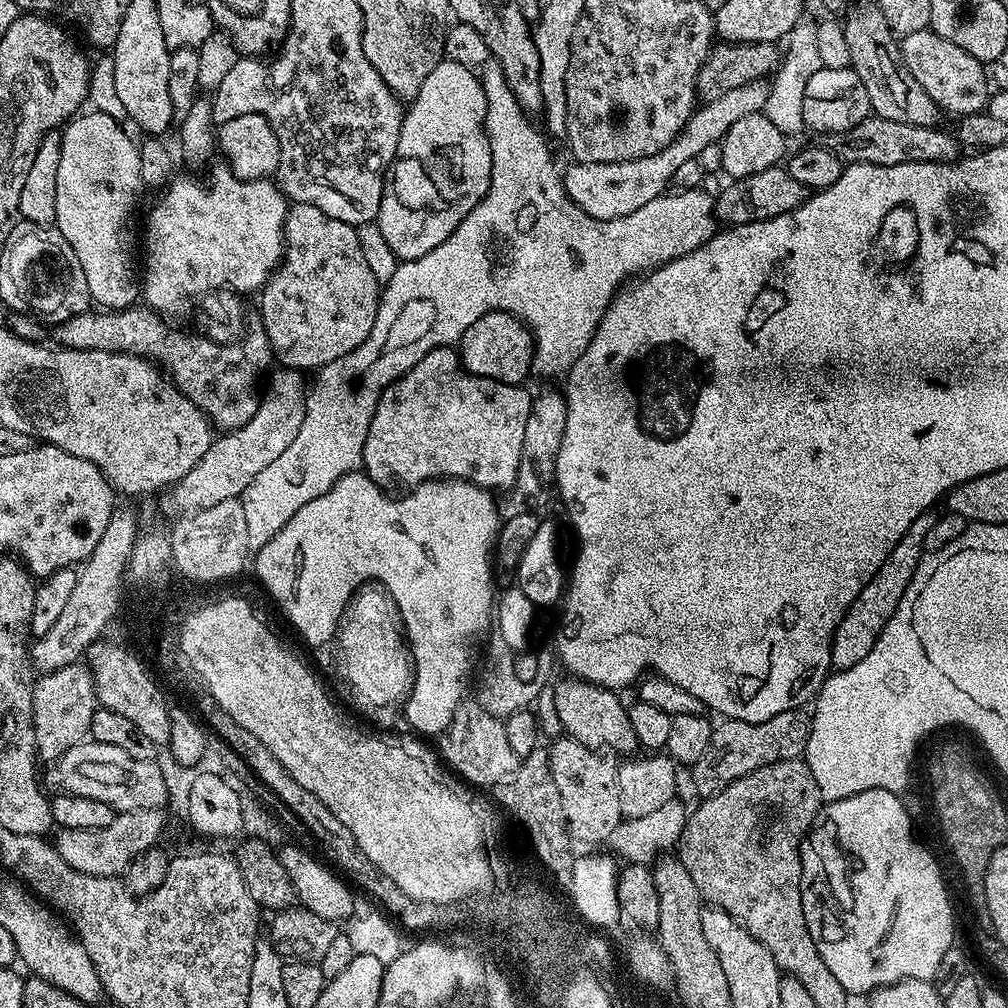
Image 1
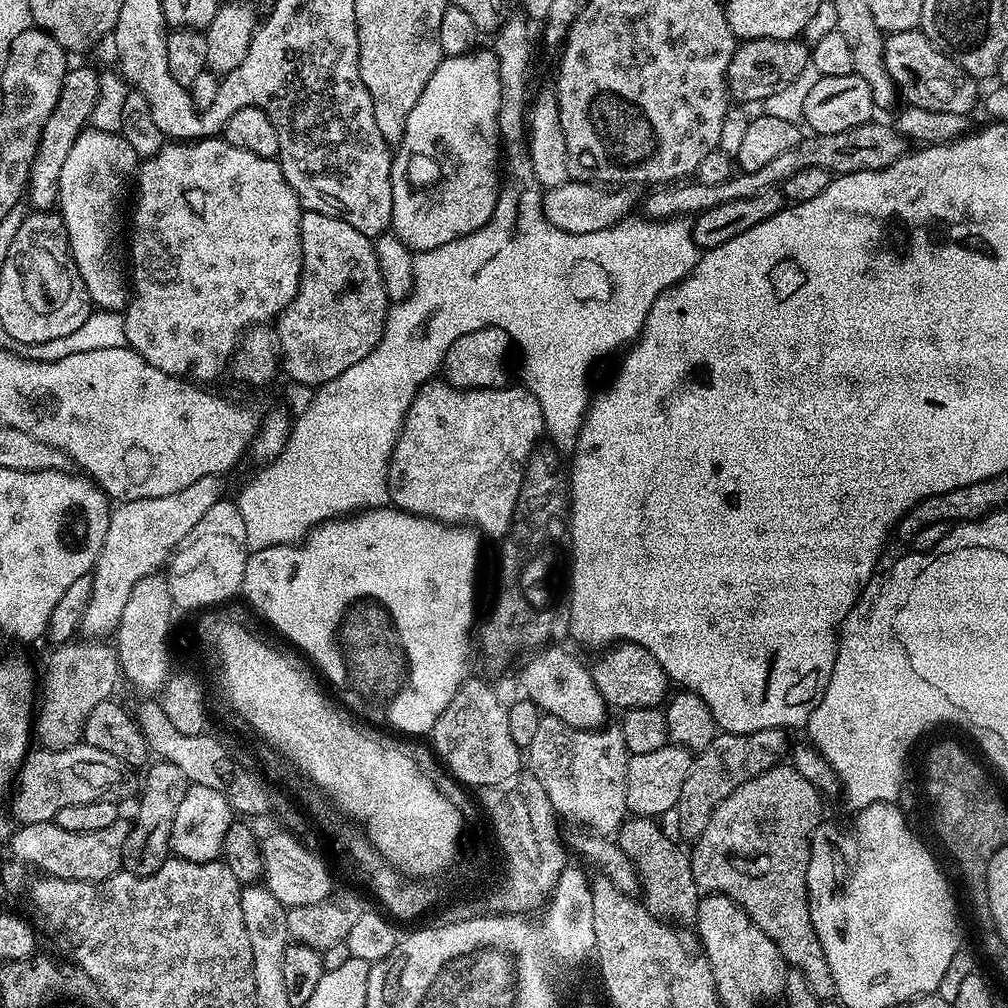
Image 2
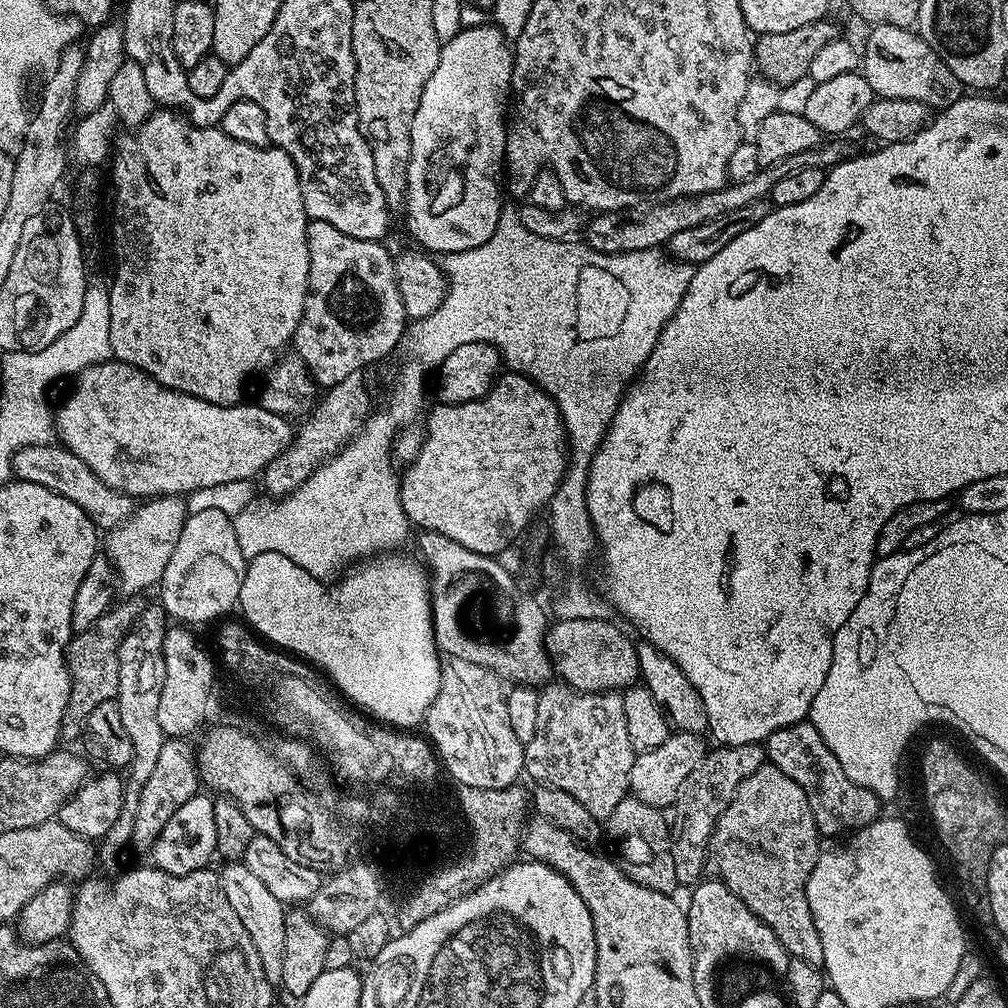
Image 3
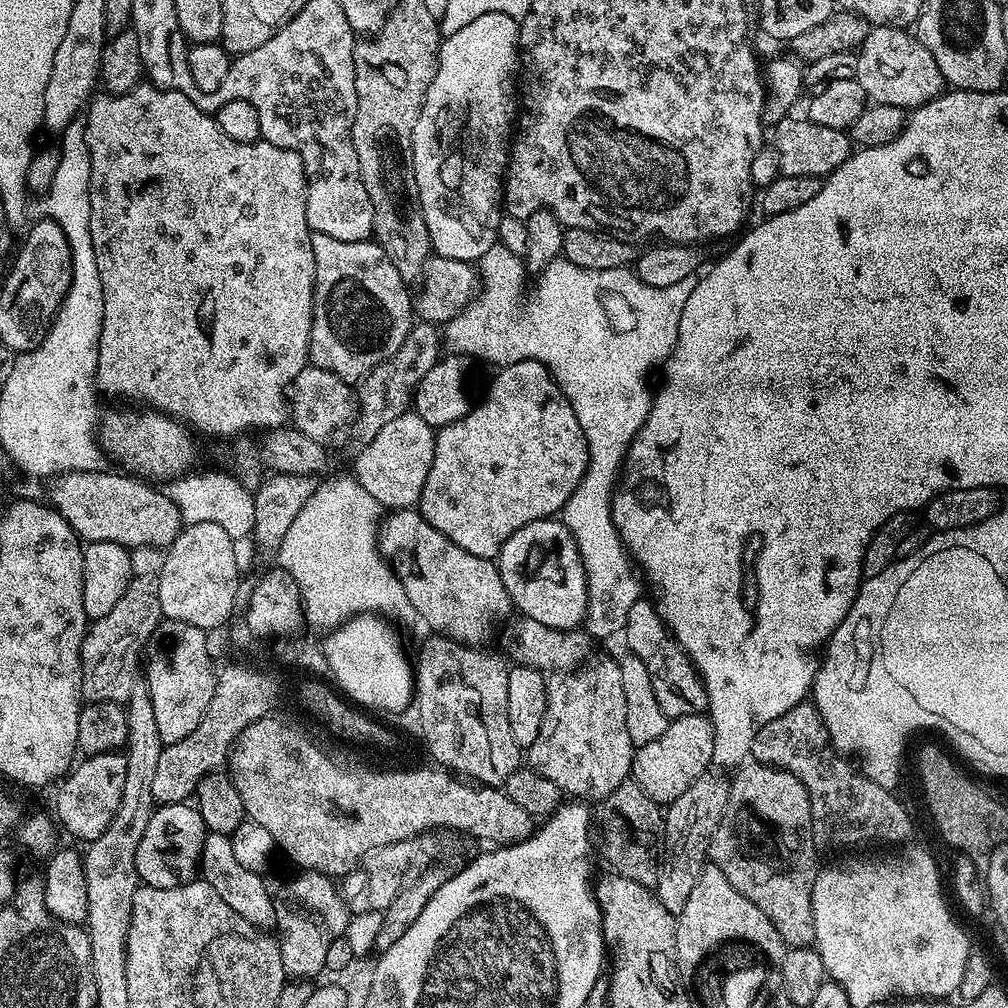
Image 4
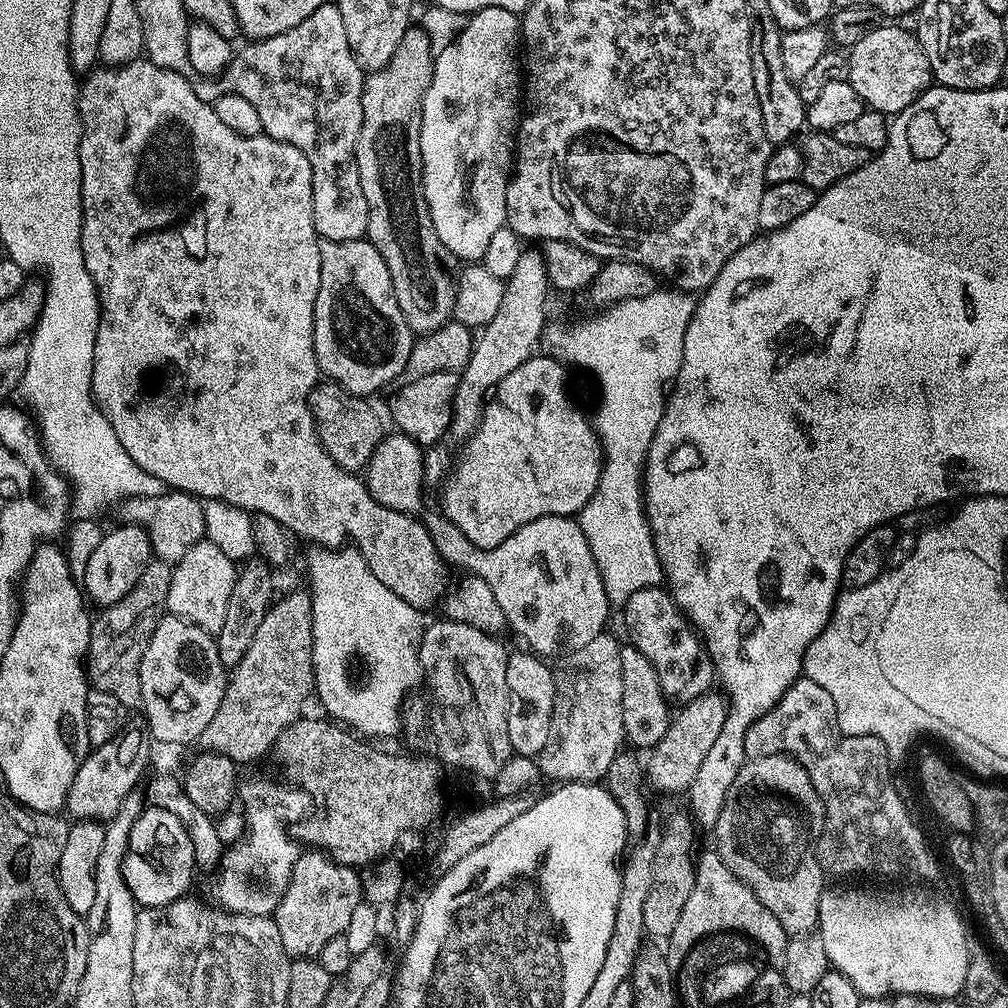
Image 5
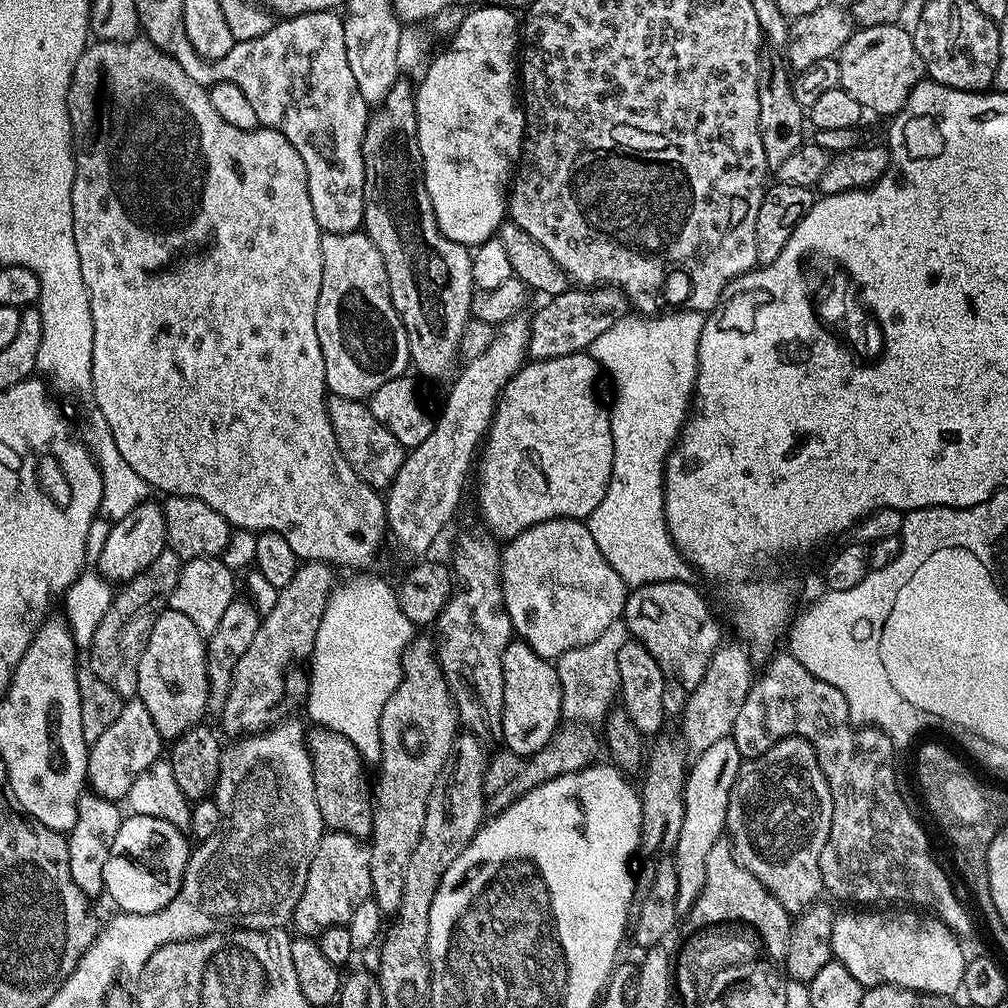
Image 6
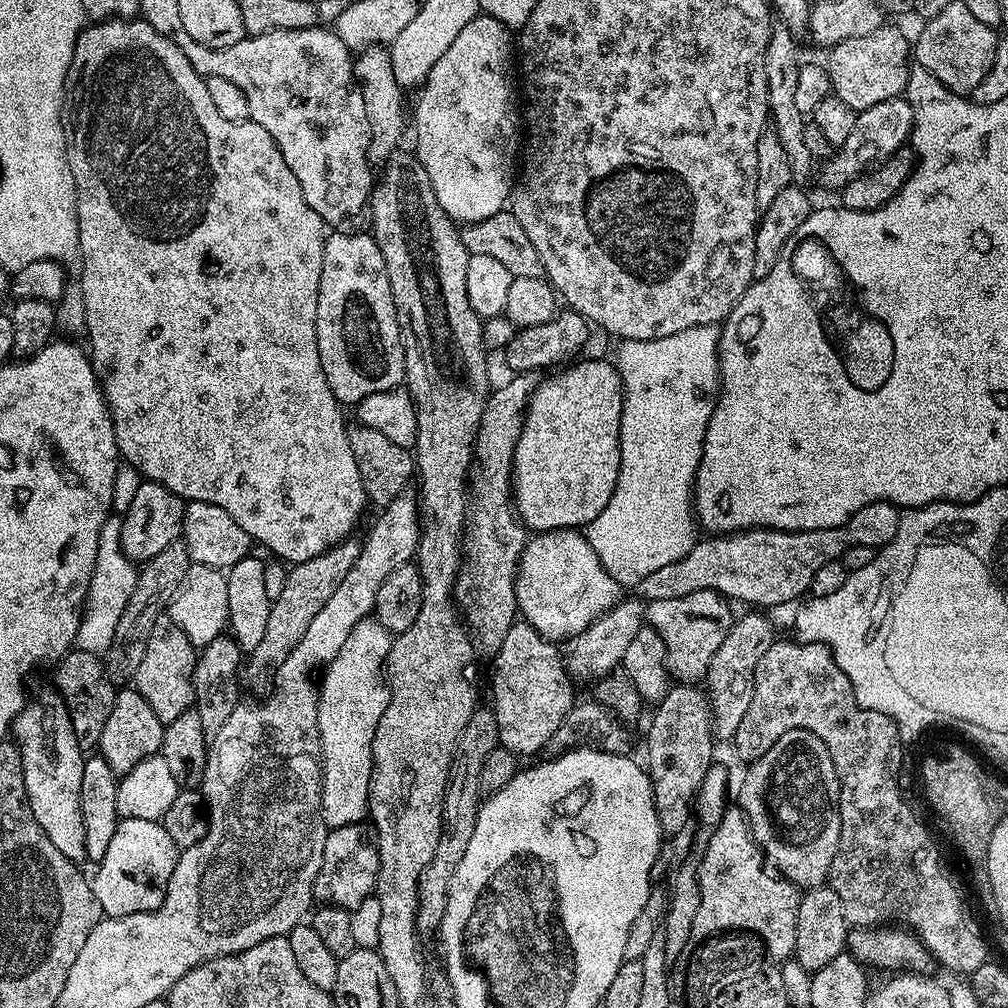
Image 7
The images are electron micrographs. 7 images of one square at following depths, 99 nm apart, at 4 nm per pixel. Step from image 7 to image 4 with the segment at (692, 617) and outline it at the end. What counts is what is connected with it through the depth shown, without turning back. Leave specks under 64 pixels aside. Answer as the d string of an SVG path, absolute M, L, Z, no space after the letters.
M641 598L634 602L634 606L630 606L622 640L628 643L627 651L631 655L642 658L646 671L650 673L650 682L654 686L654 695L662 714L666 714L669 720L677 720L687 716L703 716L707 713L706 686L692 664L692 659L674 639L672 631L664 625L664 619L658 614L651 599Z

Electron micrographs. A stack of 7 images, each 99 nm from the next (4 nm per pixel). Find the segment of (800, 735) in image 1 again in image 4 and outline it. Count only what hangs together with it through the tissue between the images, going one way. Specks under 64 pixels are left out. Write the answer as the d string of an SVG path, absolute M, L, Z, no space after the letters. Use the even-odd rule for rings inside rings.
M705 774L699 776L672 804L667 805L664 812L664 835L662 843L668 853L664 856L660 868L655 873L654 891L657 898L666 906L666 910L678 914L682 906L686 906L686 898L698 882L698 874L702 874L708 856L708 847L714 838L714 830L718 830L718 822L722 822L722 814L728 801L727 779L720 776ZM660 872L660 873L659 873Z

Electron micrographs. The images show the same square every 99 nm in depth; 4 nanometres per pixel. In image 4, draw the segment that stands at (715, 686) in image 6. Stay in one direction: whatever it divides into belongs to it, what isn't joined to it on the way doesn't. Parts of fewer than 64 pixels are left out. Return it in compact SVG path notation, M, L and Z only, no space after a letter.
M707 715L669 720L665 732L654 738L654 742L646 742L646 746L633 751L630 778L642 786L646 798L667 806L686 790L686 786L709 771L713 754L714 726Z

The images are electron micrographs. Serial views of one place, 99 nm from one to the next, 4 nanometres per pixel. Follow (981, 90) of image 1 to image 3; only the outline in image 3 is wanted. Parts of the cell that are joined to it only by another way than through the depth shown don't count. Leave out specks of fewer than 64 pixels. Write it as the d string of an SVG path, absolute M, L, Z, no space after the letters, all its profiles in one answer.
M877 24L869 32L872 33L869 34L868 41L862 44L862 75L866 78L866 82L870 82L872 91L877 97L910 98L913 102L922 102L930 110L939 110L949 108L965 95L964 84L958 82L958 78L954 78L950 66L946 66L941 56L912 28Z

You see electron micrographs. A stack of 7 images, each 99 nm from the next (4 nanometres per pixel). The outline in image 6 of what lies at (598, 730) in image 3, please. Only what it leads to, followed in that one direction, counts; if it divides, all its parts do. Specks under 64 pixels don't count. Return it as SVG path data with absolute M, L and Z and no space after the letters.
M619 619L595 638L594 642L566 650L554 660L558 682L562 686L560 714L565 721L596 726L612 711L620 690L618 650L622 650L628 639L630 639L628 627L623 619Z

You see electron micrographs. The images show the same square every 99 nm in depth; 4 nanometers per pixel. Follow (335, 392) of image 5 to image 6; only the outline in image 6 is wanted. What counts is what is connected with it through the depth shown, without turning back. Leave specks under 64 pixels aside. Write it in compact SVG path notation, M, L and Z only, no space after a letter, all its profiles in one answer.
M332 396L329 399L328 417L331 420L335 440L351 469L367 485L377 490L386 490L392 484L393 478L397 476L398 470L401 469L406 449L394 438L394 434L390 433L388 427L378 422L367 403L363 401Z

